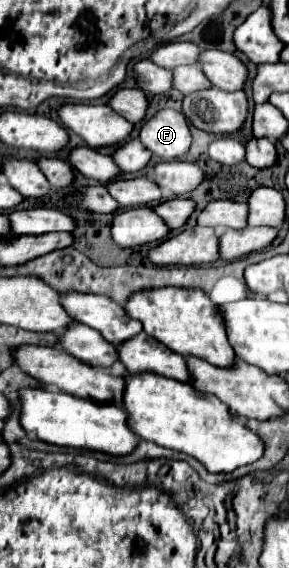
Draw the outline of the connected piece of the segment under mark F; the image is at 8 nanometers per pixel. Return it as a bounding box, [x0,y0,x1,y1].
[140,109,192,161]

